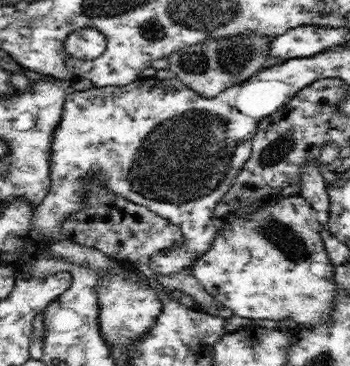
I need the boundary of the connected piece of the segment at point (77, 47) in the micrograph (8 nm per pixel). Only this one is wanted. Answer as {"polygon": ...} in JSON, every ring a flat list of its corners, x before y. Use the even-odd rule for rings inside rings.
{"polygon":[[79,28,71,32,64,43,64,52,75,59,99,58,107,48,107,39,94,28]]}

